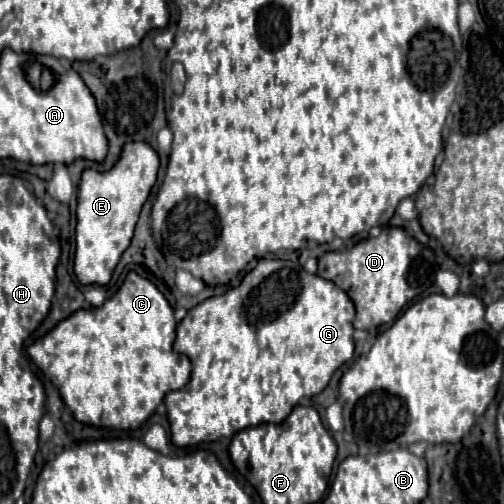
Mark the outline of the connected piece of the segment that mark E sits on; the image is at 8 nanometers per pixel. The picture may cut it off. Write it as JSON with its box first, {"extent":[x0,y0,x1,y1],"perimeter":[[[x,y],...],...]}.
{"extent":[73,144,159,284],"perimeter":[[[125,144],[121,160],[109,172],[85,170],[79,184],[79,206],[77,206],[77,230],[75,230],[75,262],[73,270],[81,284],[109,284],[115,266],[119,264],[123,252],[129,248],[139,212],[149,198],[149,192],[157,180],[159,156],[157,152],[143,144]]]}

